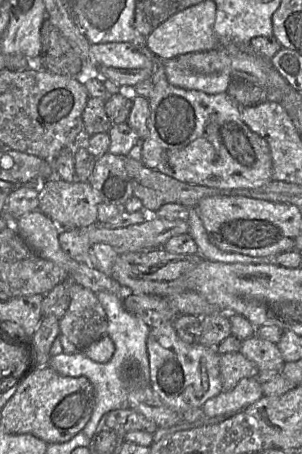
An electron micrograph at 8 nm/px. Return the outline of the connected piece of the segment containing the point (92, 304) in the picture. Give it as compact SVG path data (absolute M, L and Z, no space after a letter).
M71 279L66 280L70 281L70 303L65 314L59 321L60 334L66 336L78 350L83 350L93 342L108 334L107 316L94 292L73 282Z

